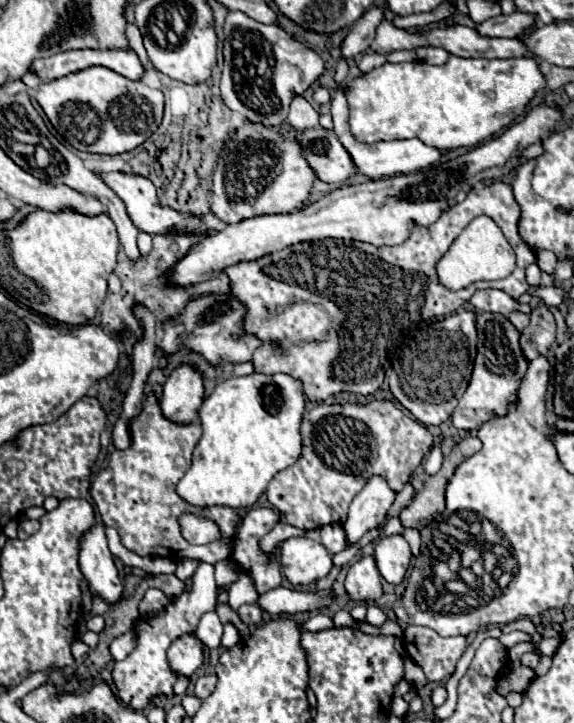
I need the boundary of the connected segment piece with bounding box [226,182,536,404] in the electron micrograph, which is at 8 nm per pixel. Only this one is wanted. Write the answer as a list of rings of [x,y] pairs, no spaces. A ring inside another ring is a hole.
[[[492,182],[490,186],[472,188],[464,202],[442,212],[434,224],[416,226],[410,238],[400,246],[376,248],[364,242],[348,246],[344,240],[312,240],[294,244],[254,262],[226,268],[232,296],[246,308],[246,314],[254,306],[264,306],[268,314],[278,316],[280,310],[294,302],[312,302],[324,308],[332,320],[324,340],[290,346],[262,340],[252,358],[256,372],[284,372],[300,378],[304,382],[306,398],[316,404],[338,392],[374,394],[384,380],[388,348],[392,348],[396,340],[406,338],[412,326],[420,320],[448,316],[460,310],[480,288],[504,290],[514,300],[528,292],[530,286],[524,280],[524,270],[528,264],[536,262],[536,254],[520,238],[518,218],[520,206],[514,200],[510,184]],[[480,214],[490,216],[500,226],[510,246],[518,248],[516,270],[504,280],[474,282],[464,290],[452,292],[438,282],[436,264],[448,252],[458,234]]]

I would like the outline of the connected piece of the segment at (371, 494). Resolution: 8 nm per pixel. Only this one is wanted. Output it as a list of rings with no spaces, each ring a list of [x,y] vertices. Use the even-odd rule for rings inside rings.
[[[372,476],[362,492],[352,500],[348,510],[348,520],[344,522],[346,542],[358,542],[370,528],[378,526],[394,502],[396,492],[388,488],[388,482],[380,476]]]

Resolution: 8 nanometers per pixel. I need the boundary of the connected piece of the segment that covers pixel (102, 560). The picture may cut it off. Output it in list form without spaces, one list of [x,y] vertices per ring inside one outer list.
[[[94,524],[88,528],[80,538],[78,550],[80,570],[86,576],[92,594],[102,596],[108,604],[118,602],[122,596],[122,582],[108,550],[104,524]]]

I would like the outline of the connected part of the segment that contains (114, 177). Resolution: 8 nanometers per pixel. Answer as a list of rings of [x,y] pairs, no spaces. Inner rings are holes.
[[[96,172],[98,178],[116,192],[116,196],[126,204],[126,212],[130,216],[130,220],[134,222],[134,226],[142,232],[148,232],[148,234],[166,234],[170,230],[186,230],[186,232],[198,232],[202,236],[206,234],[214,234],[216,230],[210,230],[198,216],[192,216],[192,214],[180,214],[168,206],[160,206],[156,200],[156,186],[144,178],[144,176],[138,176],[138,174],[126,174],[126,172]]]

